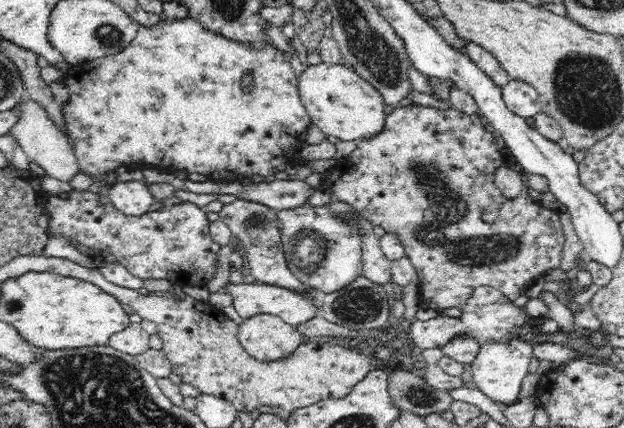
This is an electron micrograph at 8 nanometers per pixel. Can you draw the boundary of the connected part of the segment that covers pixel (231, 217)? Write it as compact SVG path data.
M236 199L228 204L223 204L222 209L217 213L219 219L229 226L231 233L244 242L245 267L250 268L249 272L255 282L279 286L310 298L312 289L303 285L287 267L276 210L257 202Z

